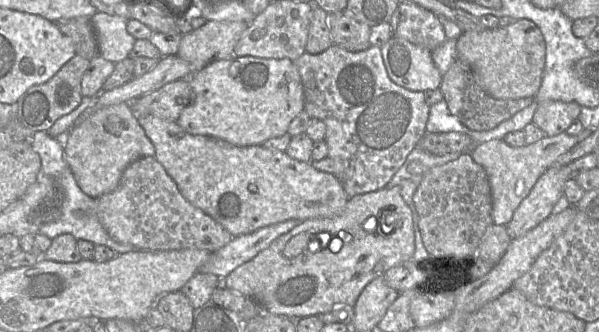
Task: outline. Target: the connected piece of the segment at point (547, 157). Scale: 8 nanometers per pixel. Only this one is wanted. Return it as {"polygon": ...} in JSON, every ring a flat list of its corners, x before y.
{"polygon":[[563,132,555,136,546,135,533,144,525,144,521,147,509,146,498,139,472,146,468,152,474,161,484,168,490,183,493,223,507,226,514,211,530,193,541,174,577,143,577,135]]}

